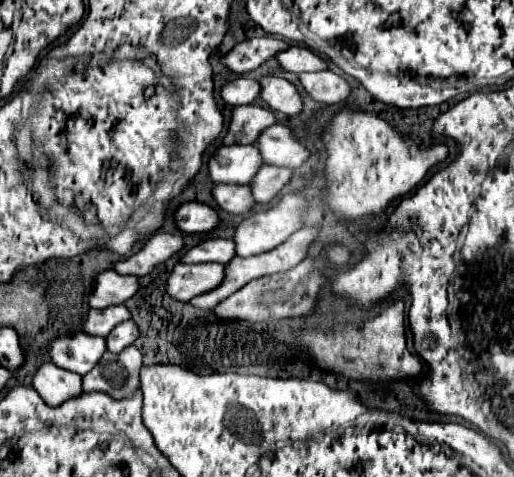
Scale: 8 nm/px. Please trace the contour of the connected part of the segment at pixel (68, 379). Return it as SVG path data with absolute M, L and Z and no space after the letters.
M43 364L35 372L33 388L47 402L47 406L61 406L63 402L77 398L83 392L81 376L57 368L55 364Z

